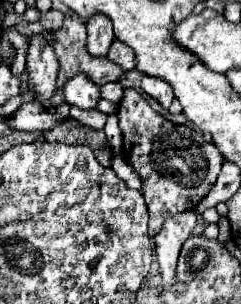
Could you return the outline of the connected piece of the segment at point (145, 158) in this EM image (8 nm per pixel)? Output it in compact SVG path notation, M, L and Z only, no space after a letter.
M124 90L122 102L118 104L118 118L124 134L122 156L142 178L142 194L150 212L150 236L156 236L168 216L196 208L212 190L224 164L224 156L214 144L204 142L200 132L172 124L156 114L136 90Z

